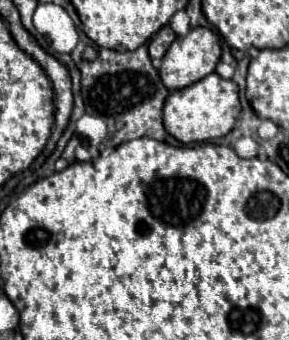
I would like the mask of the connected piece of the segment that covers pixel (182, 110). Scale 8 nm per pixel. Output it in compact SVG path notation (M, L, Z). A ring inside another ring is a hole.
M209 74L201 78L199 82L173 92L165 100L163 108L163 124L165 130L177 138L181 144L191 144L191 142L205 142L213 138L221 138L229 134L233 128L237 116L239 116L239 94L237 94L237 84L233 80L225 80L219 74Z

